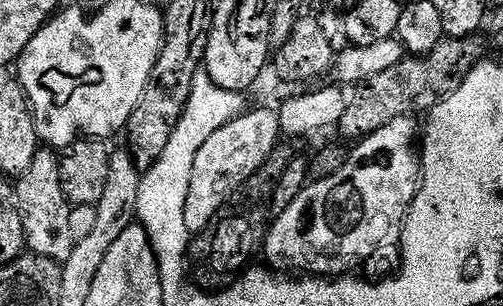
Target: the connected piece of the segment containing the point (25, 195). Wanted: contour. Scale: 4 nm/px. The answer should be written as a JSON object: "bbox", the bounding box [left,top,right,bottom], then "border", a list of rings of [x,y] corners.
{"bbox":[16,149,76,264],"border":[[[39,149],[32,164],[17,179],[16,197],[29,253],[39,254],[61,264],[68,260],[68,256],[72,256],[72,248],[76,243],[68,228],[68,216],[72,207],[70,201],[64,196],[60,184],[59,161],[59,155],[53,149]]]}

